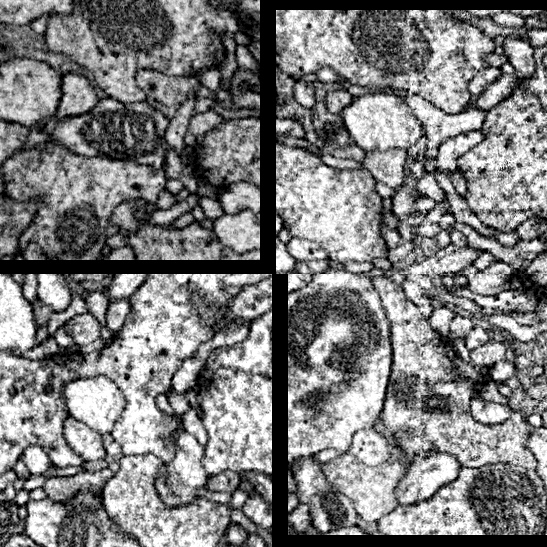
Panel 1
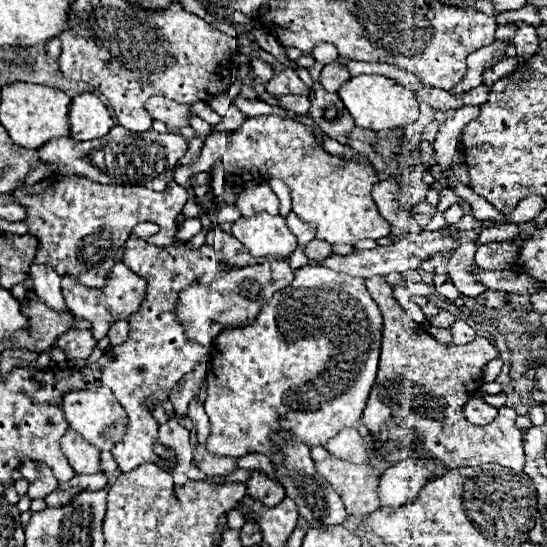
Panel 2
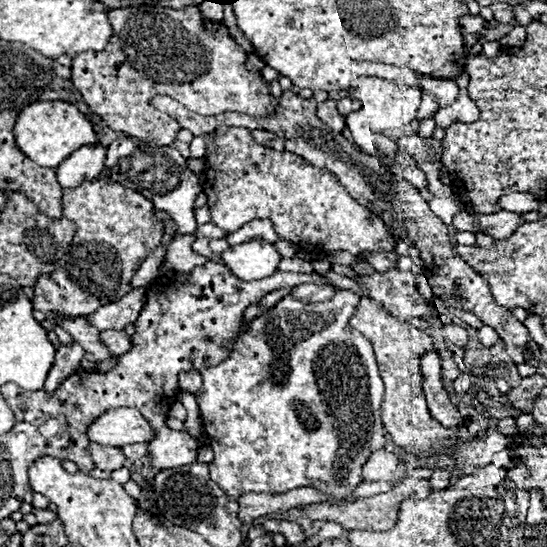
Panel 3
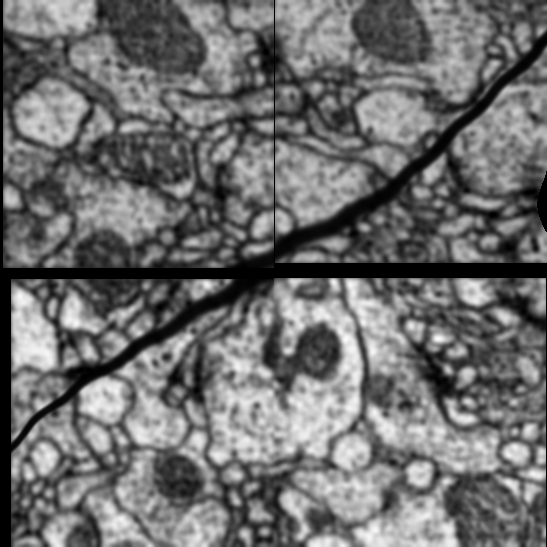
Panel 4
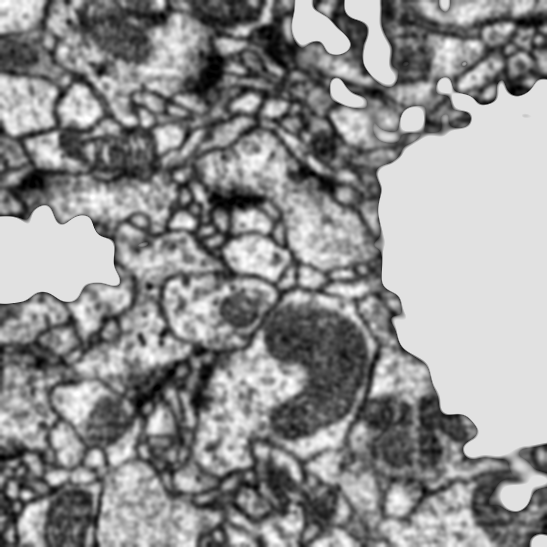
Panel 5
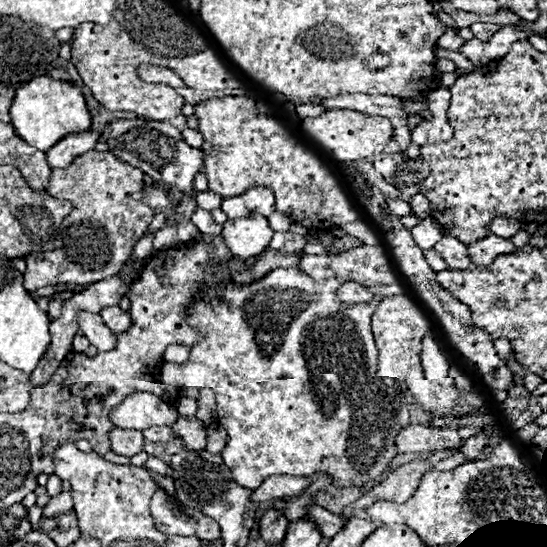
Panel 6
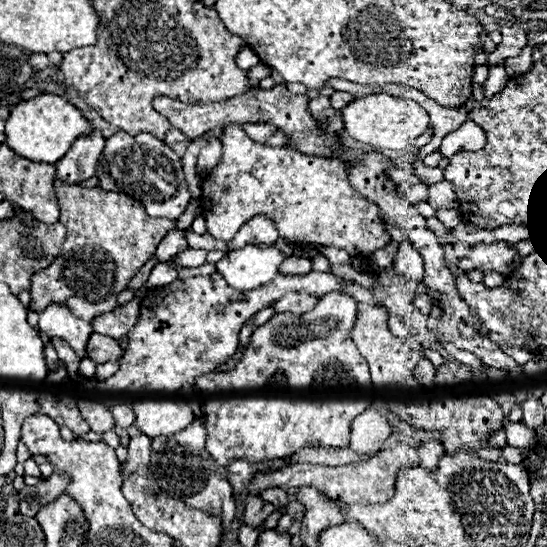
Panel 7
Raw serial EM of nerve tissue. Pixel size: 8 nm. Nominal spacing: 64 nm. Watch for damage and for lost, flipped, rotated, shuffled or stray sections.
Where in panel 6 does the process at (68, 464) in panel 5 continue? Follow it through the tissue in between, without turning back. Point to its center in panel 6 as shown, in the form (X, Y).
(127, 444)

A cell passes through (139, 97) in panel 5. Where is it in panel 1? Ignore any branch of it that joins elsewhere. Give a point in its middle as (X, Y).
(173, 92)

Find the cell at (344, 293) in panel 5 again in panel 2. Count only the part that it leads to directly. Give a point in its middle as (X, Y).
(402, 256)

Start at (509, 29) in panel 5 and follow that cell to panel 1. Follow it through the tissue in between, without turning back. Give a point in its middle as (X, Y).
(502, 19)

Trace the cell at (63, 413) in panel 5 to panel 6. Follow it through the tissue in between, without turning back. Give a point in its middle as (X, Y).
(140, 411)

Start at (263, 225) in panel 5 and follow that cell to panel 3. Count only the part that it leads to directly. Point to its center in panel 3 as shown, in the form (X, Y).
(256, 230)

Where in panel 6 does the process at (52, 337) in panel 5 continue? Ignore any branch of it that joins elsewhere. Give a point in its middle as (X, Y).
(119, 321)

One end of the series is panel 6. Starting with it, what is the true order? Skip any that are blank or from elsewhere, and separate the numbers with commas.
6, 3, 7, 4, 1, 2, 5

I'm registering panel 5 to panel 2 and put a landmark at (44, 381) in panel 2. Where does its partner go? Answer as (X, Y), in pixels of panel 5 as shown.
(36, 375)

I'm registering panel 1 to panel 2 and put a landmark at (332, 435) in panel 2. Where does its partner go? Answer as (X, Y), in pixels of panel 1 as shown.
(345, 437)

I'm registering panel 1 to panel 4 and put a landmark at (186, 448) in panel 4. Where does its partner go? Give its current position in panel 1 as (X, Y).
(183, 456)

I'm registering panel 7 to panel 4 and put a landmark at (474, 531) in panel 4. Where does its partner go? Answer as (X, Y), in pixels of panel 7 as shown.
(480, 523)

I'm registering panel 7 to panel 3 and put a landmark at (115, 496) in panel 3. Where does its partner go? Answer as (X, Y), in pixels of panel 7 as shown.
(110, 460)

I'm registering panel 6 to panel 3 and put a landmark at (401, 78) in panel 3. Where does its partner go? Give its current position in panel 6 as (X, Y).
(373, 107)

